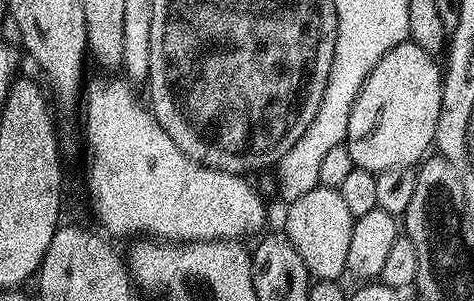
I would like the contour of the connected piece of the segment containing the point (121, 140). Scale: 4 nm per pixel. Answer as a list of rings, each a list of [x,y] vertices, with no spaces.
[[[103,78],[107,79],[95,79],[92,83],[90,80],[86,84],[85,94],[81,99],[81,112],[83,111],[83,139],[87,142],[87,191],[91,194],[91,207],[95,210],[95,215],[99,218],[100,225],[104,227],[102,230],[108,236],[131,235],[130,237],[150,237],[173,243],[200,243],[210,239],[233,239],[239,241],[244,238],[242,235],[251,235],[254,231],[260,230],[259,232],[262,232],[264,230],[262,227],[263,222],[267,219],[267,207],[263,204],[263,199],[259,196],[258,189],[247,180],[250,178],[234,171],[218,171],[212,167],[206,167],[197,161],[193,161],[185,153],[181,153],[181,149],[177,149],[173,137],[169,137],[169,133],[165,133],[165,129],[161,129],[161,125],[150,110],[144,104],[143,107],[139,104],[139,99],[135,96],[136,88],[126,78]]]

